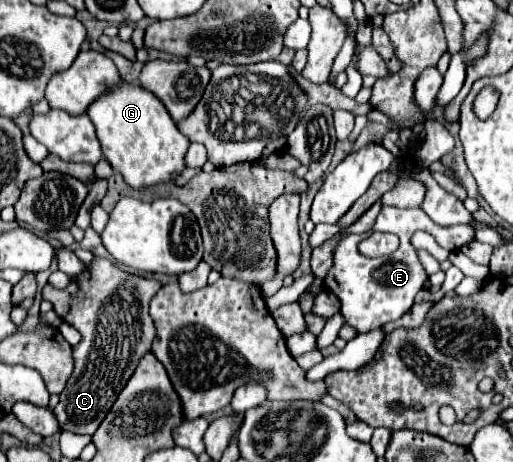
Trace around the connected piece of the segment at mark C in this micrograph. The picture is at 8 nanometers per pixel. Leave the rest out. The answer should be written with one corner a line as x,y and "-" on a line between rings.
93,256
93,262
85,264
77,276
71,276
67,288
59,290
51,284
43,288
43,300
51,302
63,322
77,328
83,336
73,348
75,372
61,392
59,404
53,408
63,430
75,434
93,434
99,428
119,392
125,388
127,380
137,368
141,356
151,350
155,326
149,316
149,300
159,288
161,282
127,274
113,266
107,258
99,256

